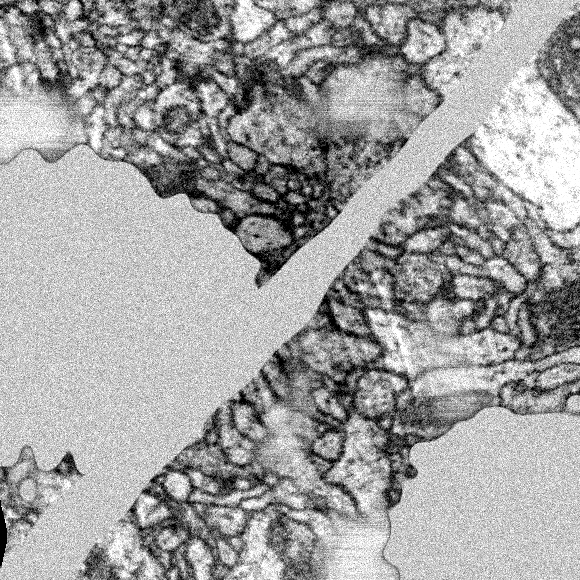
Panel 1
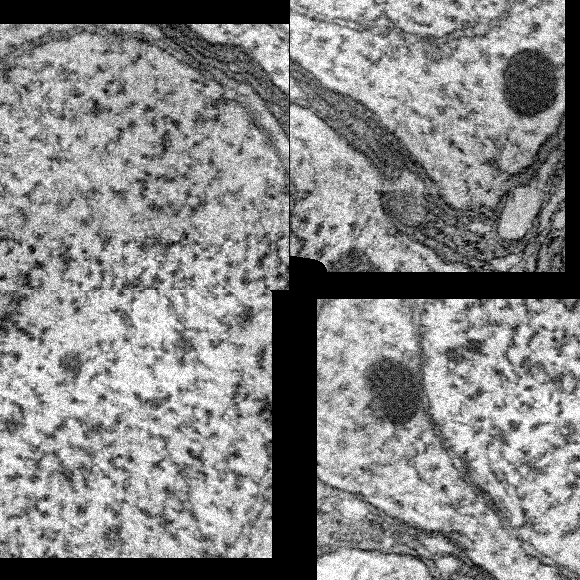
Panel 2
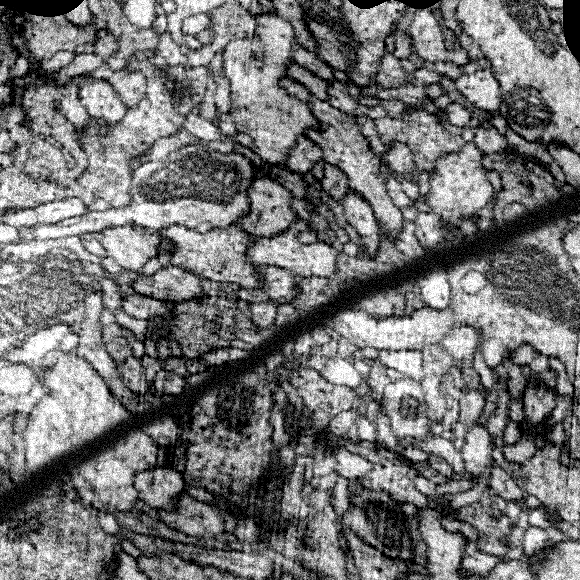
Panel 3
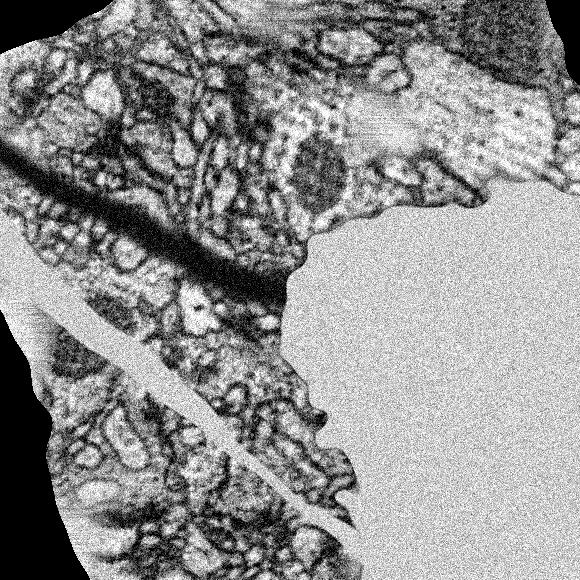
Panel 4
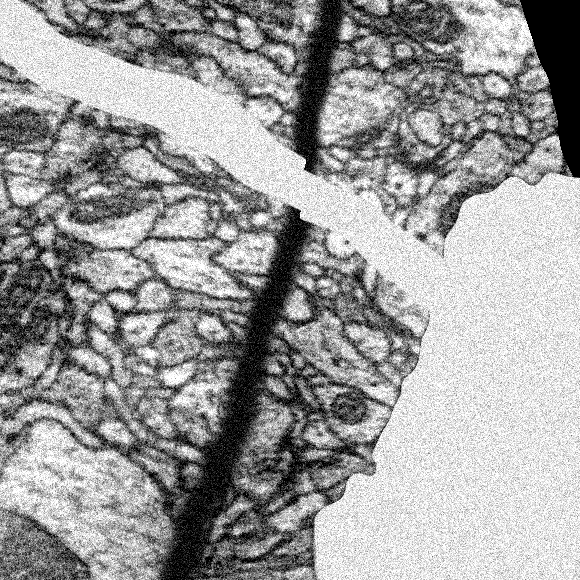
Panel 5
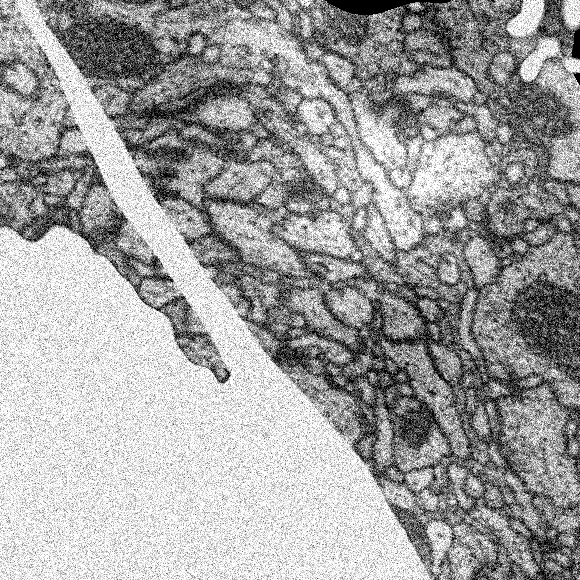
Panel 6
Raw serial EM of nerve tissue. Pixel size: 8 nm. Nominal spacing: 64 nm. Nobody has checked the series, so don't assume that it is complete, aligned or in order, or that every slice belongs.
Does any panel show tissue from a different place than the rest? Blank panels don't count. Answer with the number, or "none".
2

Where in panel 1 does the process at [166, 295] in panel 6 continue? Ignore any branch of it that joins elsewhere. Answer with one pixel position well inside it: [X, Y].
[469, 287]

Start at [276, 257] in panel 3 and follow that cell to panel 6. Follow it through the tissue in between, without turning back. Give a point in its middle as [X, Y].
[330, 234]

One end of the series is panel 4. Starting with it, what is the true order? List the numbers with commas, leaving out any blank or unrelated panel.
4, 3, 1, 5, 6

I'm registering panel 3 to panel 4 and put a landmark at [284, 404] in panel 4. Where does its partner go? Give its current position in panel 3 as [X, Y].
[380, 206]

